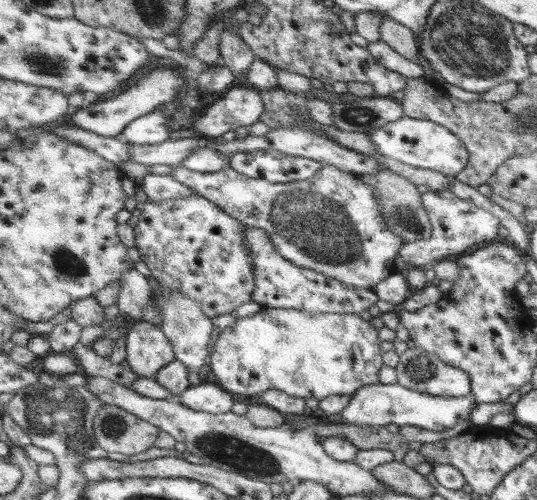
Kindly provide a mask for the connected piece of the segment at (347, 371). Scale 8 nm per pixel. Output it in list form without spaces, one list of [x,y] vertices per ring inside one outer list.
[[[270,308],[239,318],[235,326],[223,329],[210,357],[210,365],[218,383],[231,393],[261,395],[270,389],[281,389],[289,395],[305,399],[315,397],[320,401],[334,395],[353,396],[365,386],[379,384],[379,373],[386,365],[381,341],[380,330],[362,315],[309,314],[298,309]]]

